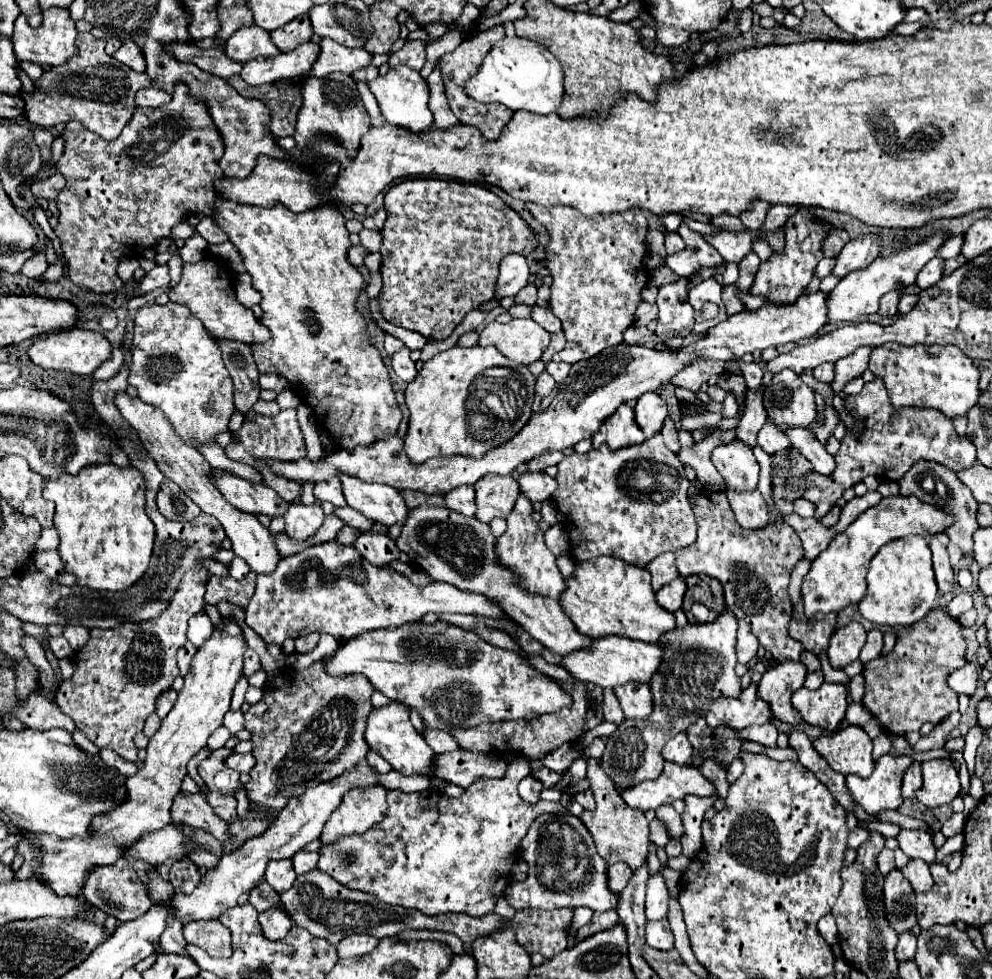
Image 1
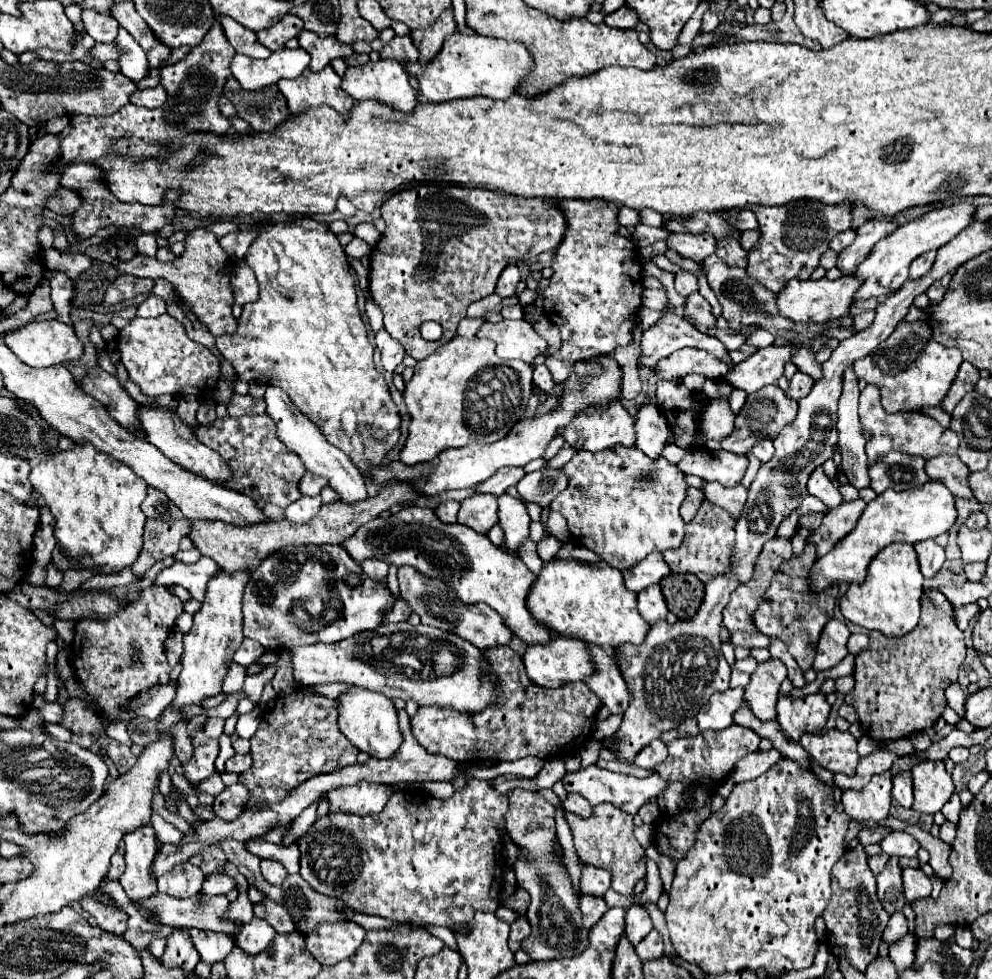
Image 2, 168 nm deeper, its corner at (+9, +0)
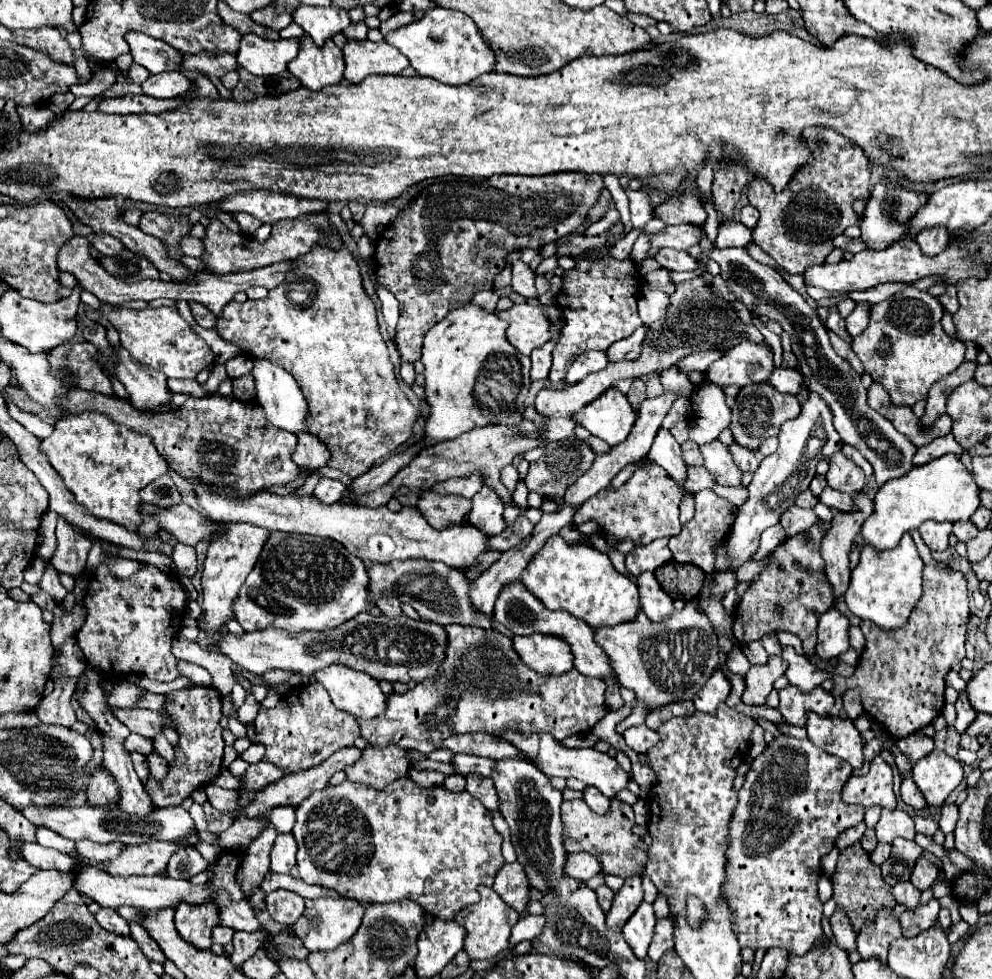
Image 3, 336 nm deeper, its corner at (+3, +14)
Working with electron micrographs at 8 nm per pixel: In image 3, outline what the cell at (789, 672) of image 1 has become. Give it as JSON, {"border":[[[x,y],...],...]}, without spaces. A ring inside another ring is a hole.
{"border":[[[769,657],[765,665],[751,665],[745,675],[745,693],[743,703],[747,705],[763,705],[767,695],[773,691],[775,679],[779,679],[787,669],[787,661],[783,657]]]}

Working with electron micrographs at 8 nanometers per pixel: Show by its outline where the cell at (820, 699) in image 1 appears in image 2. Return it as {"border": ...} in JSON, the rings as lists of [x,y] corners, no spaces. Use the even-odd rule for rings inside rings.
{"border":[[[823,693],[797,699],[781,695],[777,701],[777,723],[789,739],[799,741],[803,733],[819,733],[827,723],[829,711],[831,707]]]}

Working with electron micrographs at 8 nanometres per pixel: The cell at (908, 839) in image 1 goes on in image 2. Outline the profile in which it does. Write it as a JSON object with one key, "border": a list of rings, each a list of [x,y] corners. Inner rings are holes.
{"border":[[[891,831],[881,839],[881,851],[897,857],[915,857],[919,851],[919,843],[905,831]]]}

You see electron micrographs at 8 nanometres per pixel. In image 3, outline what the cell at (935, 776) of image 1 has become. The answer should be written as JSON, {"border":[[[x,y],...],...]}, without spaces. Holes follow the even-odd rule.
{"border":[[[933,749],[913,767],[913,779],[923,793],[927,805],[941,807],[949,793],[961,783],[963,767],[945,751]]]}

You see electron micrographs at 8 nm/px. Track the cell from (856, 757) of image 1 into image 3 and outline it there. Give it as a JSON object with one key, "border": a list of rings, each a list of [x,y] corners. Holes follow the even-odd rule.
{"border":[[[809,713],[805,727],[809,741],[813,741],[819,749],[845,759],[853,769],[863,765],[863,739],[851,719],[821,717],[817,713]]]}

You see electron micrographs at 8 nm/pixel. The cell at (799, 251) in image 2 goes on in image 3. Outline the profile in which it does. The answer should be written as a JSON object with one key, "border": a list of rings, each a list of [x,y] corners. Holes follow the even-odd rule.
{"border":[[[807,129],[807,139],[813,149],[813,159],[807,163],[807,169],[801,169],[795,175],[795,181],[787,185],[781,193],[775,193],[767,181],[751,181],[747,189],[749,203],[759,211],[757,227],[753,229],[753,243],[759,245],[785,273],[801,275],[811,265],[825,263],[825,257],[833,251],[833,237],[841,235],[849,225],[861,223],[863,215],[855,213],[853,203],[857,199],[869,199],[869,161],[857,145],[835,135],[831,129]]]}

